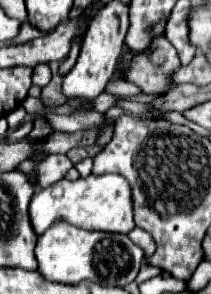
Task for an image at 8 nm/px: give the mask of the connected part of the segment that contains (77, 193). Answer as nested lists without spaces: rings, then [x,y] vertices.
[[[119,174],[87,176],[75,182],[63,178],[47,188],[35,190],[31,204],[29,204],[29,220],[37,236],[41,236],[47,228],[51,228],[59,220],[79,226],[83,230],[129,234],[135,228],[133,210],[131,210],[131,190],[129,190],[127,180]]]

